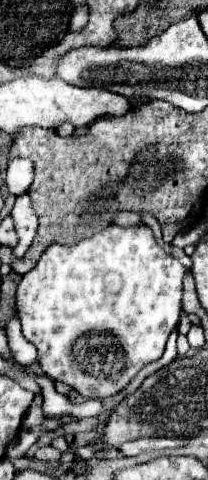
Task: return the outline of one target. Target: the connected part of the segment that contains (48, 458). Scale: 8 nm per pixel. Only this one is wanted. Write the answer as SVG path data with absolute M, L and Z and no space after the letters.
M41 447L37 453L35 453L35 459L37 461L43 461L43 463L59 463L61 459L61 453L53 447Z

